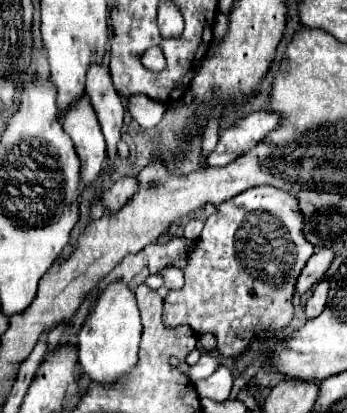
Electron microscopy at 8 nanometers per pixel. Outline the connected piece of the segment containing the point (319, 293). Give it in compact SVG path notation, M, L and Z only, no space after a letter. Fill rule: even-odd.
M322 279L322 281L314 287L312 295L308 297L308 301L306 301L306 305L304 305L304 313L306 313L308 319L318 317L318 315L322 313L324 305L326 305L326 297L328 297L328 281Z

